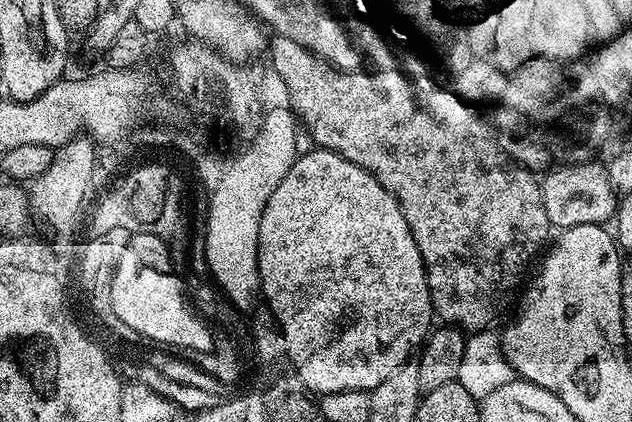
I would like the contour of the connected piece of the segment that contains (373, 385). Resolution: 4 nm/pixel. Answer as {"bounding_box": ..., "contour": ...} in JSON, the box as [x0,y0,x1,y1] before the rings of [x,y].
{"bounding_box":[258,151,434,394],"contour":[[[327,151],[311,152],[306,154],[303,152],[297,156],[296,162],[292,164],[292,170],[286,175],[286,179],[282,179],[282,183],[278,183],[278,187],[274,187],[274,195],[270,195],[262,211],[262,219],[258,227],[260,293],[263,300],[264,297],[268,300],[267,308],[271,310],[281,332],[285,335],[289,359],[299,372],[301,381],[309,394],[341,393],[351,389],[371,391],[377,389],[392,373],[399,371],[400,366],[411,358],[408,356],[412,352],[415,354],[423,346],[433,328],[434,310],[428,276],[424,270],[422,255],[410,235],[410,227],[402,211],[388,196],[387,191],[372,180],[363,169],[349,165],[348,162],[340,160],[339,157]]]}

